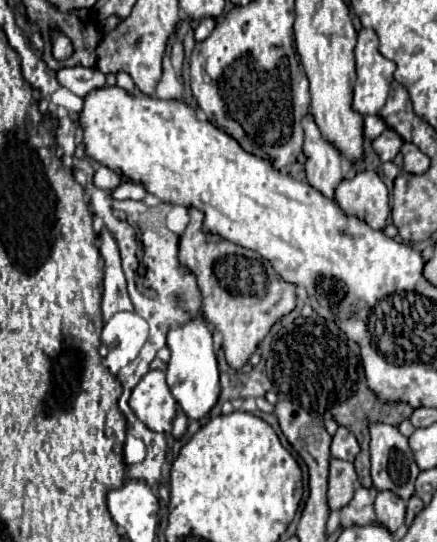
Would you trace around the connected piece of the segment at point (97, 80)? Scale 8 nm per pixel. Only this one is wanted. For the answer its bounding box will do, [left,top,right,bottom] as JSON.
[56,66,106,98]

